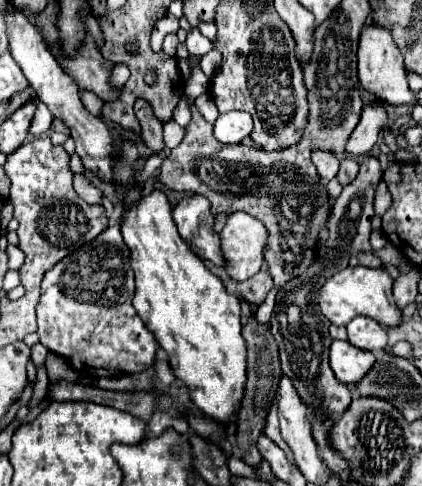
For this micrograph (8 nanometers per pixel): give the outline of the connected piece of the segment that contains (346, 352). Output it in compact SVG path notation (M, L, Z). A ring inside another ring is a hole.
M333 340L329 358L331 358L331 370L343 384L359 382L375 362L373 352L355 348L347 340Z

